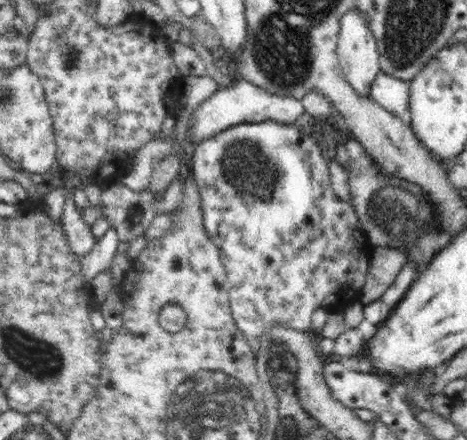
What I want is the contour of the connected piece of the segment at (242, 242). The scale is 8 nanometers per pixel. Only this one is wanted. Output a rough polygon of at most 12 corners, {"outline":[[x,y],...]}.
{"outline":[[313,135],[201,140],[188,173],[256,355],[361,297],[372,248]]}

